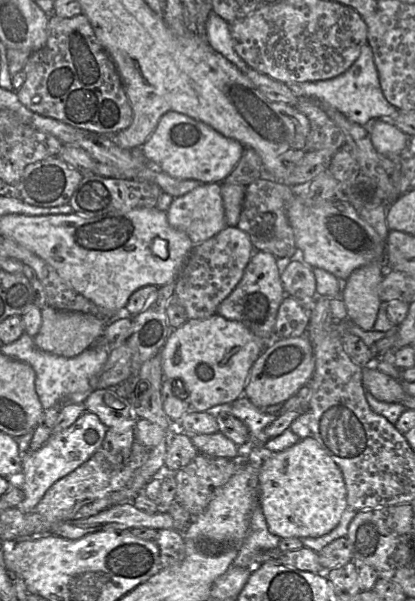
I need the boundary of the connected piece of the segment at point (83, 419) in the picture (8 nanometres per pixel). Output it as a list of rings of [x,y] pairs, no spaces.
[[[85,411],[70,427],[55,435],[38,450],[23,454],[23,470],[17,483],[21,486],[24,499],[16,508],[23,513],[35,511],[36,506],[46,492],[61,478],[67,476],[83,463],[88,461],[97,451],[102,449],[107,427],[97,415]]]

